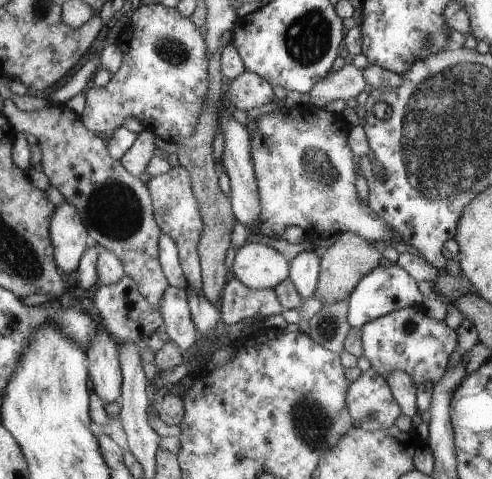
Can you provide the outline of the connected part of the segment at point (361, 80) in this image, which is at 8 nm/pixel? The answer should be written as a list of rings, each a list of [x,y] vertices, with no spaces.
[[[345,64],[341,70],[318,81],[313,89],[309,90],[310,104],[324,109],[332,100],[350,100],[366,88],[366,83],[362,69]]]

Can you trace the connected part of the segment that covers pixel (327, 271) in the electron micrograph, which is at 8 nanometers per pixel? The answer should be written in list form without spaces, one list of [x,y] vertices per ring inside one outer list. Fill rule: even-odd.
[[[353,232],[342,233],[337,242],[323,254],[319,266],[319,281],[314,297],[322,303],[335,303],[347,300],[362,278],[372,272],[380,264],[382,254],[374,243]]]

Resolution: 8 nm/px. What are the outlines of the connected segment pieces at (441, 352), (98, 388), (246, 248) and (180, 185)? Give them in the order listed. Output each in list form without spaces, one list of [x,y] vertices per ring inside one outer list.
[[[421,308],[395,310],[368,321],[362,329],[363,355],[381,375],[392,369],[406,372],[417,386],[434,384],[446,372],[450,354],[458,346],[458,334],[444,321],[431,319]]]
[[[99,327],[96,340],[87,350],[95,393],[104,405],[118,401],[121,396],[124,372],[121,369],[120,349],[113,335]]]
[[[244,243],[235,255],[230,276],[251,289],[273,289],[289,277],[289,262],[274,247]]]
[[[171,167],[167,173],[153,177],[147,183],[147,187],[153,200],[154,218],[161,232],[166,233],[176,243],[187,284],[199,293],[202,291],[202,277],[198,258],[198,241],[202,236],[204,224],[200,217],[200,204],[193,190],[192,178],[185,167]]]

